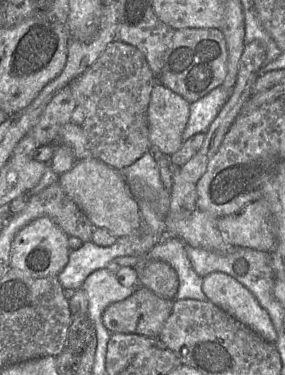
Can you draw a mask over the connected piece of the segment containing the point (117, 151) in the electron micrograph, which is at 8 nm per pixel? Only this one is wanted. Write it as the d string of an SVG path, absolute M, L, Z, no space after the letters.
M113 40L99 58L69 85L85 117L81 125L93 157L121 171L151 147L148 105L157 77L137 47Z

